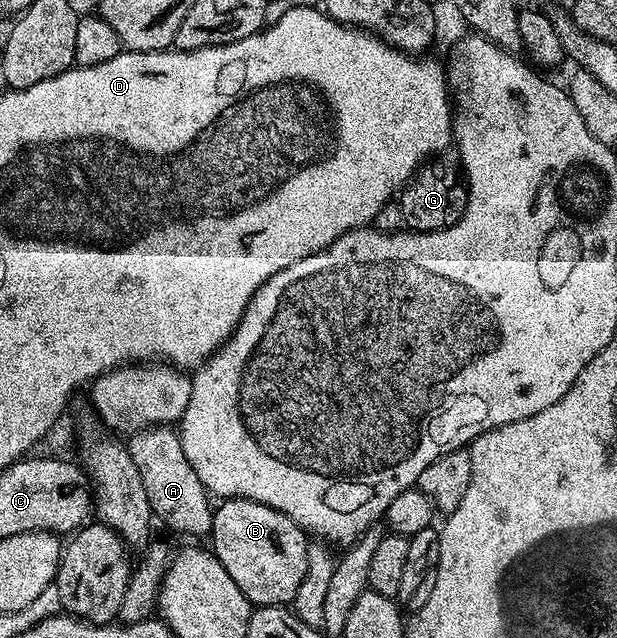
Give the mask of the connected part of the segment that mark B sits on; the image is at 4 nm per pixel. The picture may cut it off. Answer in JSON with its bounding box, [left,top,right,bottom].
[210,497,309,606]

